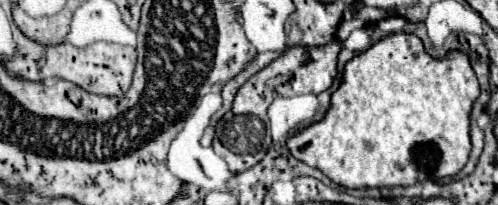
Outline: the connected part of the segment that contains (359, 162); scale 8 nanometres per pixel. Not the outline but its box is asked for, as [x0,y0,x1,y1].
[288,34,480,188]

